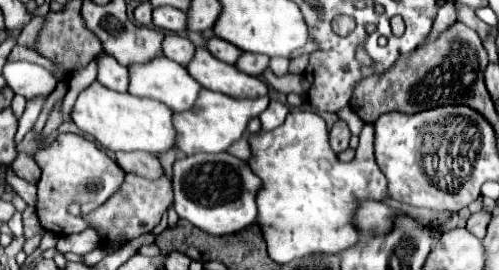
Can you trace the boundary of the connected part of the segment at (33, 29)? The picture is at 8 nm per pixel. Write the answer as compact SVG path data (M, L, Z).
M35 17L27 27L25 27L25 31L23 31L23 35L21 35L21 39L19 39L19 45L25 45L25 47L31 47L31 43L37 39L37 35L39 35L39 29L43 27L43 17Z

